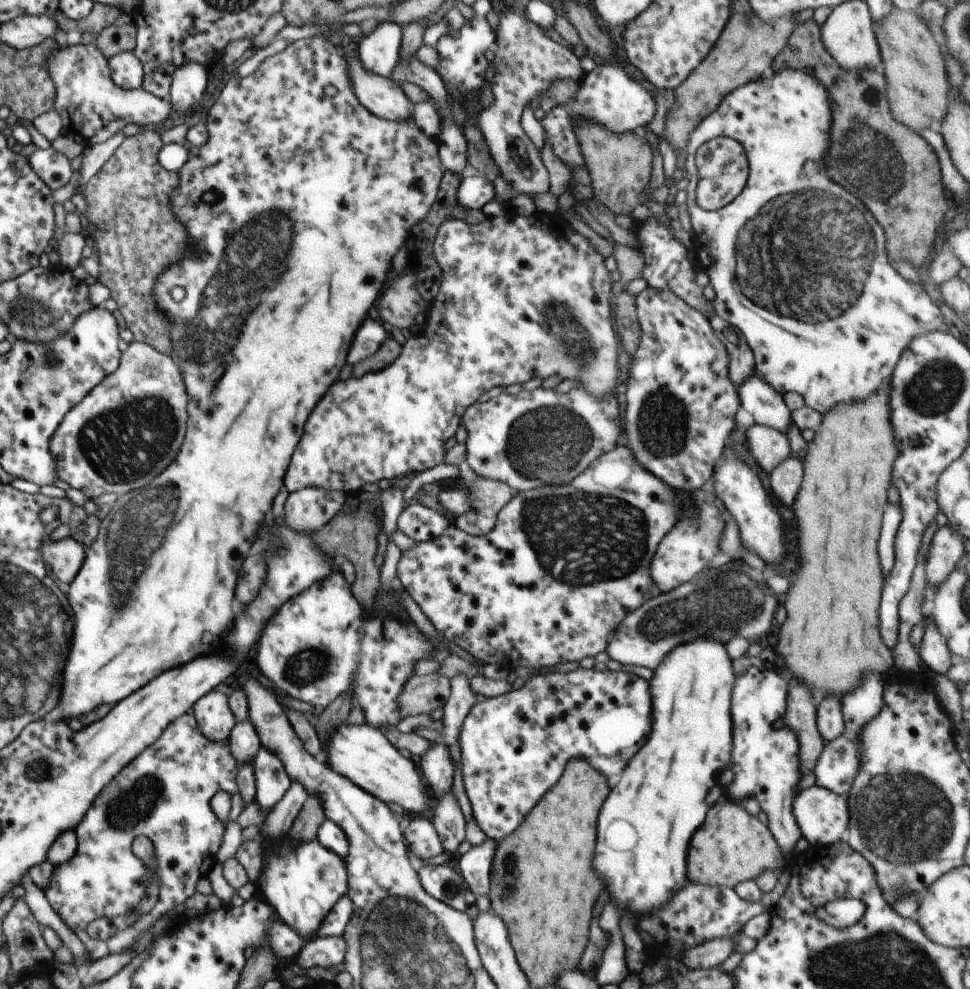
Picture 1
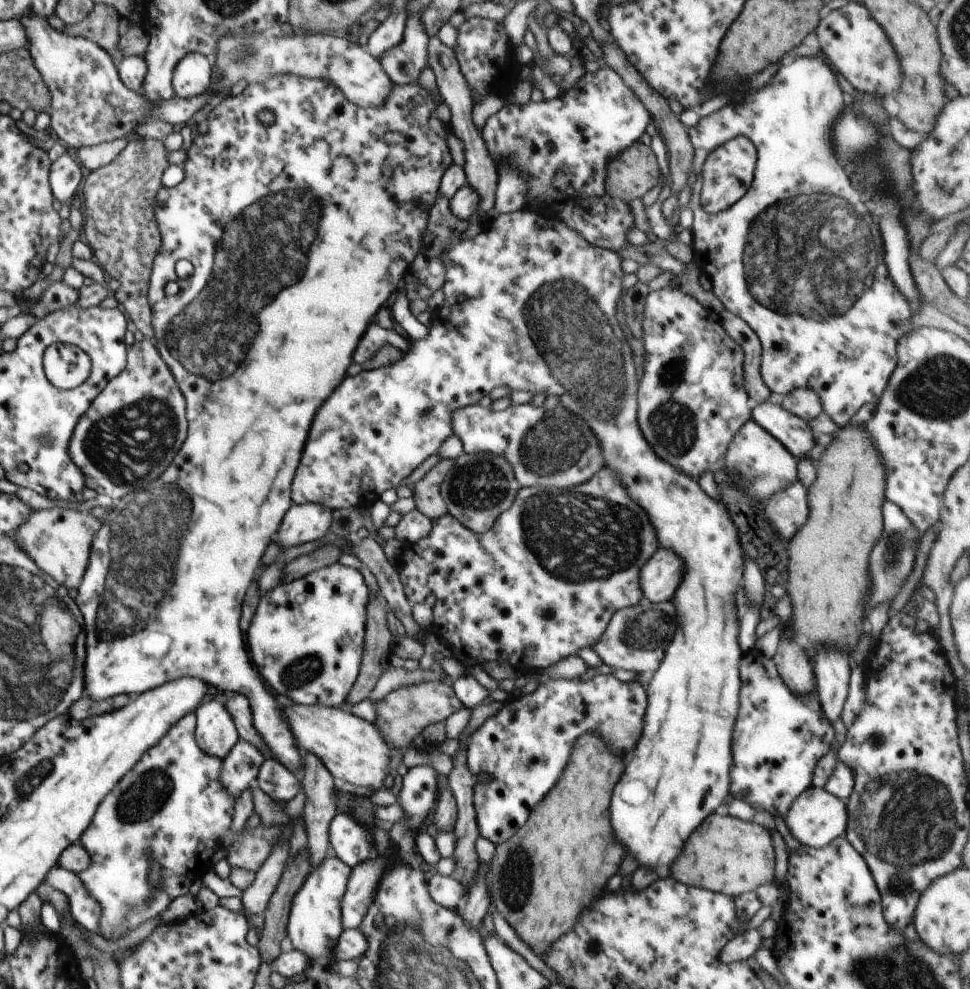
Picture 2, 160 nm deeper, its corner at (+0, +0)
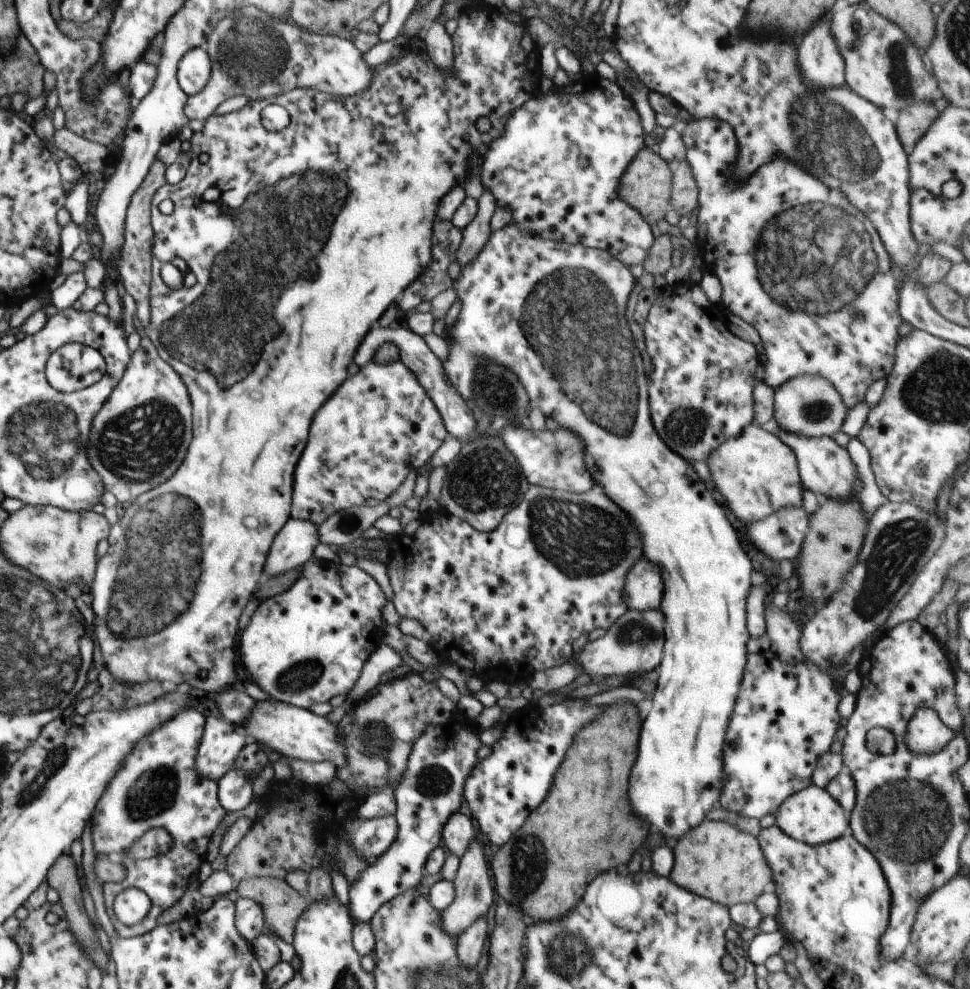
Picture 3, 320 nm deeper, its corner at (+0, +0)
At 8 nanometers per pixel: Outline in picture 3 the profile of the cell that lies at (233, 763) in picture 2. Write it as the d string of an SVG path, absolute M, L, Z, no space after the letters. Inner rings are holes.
M230 769L218 782L218 800L229 812L240 812L256 799L250 781L242 771Z

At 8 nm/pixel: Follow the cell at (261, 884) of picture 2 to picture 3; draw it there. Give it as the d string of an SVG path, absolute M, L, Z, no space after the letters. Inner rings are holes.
M235 897L235 925L247 941L254 942L265 931L263 907L252 899Z

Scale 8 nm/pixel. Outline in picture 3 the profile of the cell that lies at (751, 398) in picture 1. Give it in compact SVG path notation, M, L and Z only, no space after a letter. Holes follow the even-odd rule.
M779 428L778 438L786 443L796 455L799 475L803 486L816 494L824 494L834 500L850 500L852 492L857 495L861 482L858 479L856 466L852 463L846 448L840 447L832 437L803 437Z

